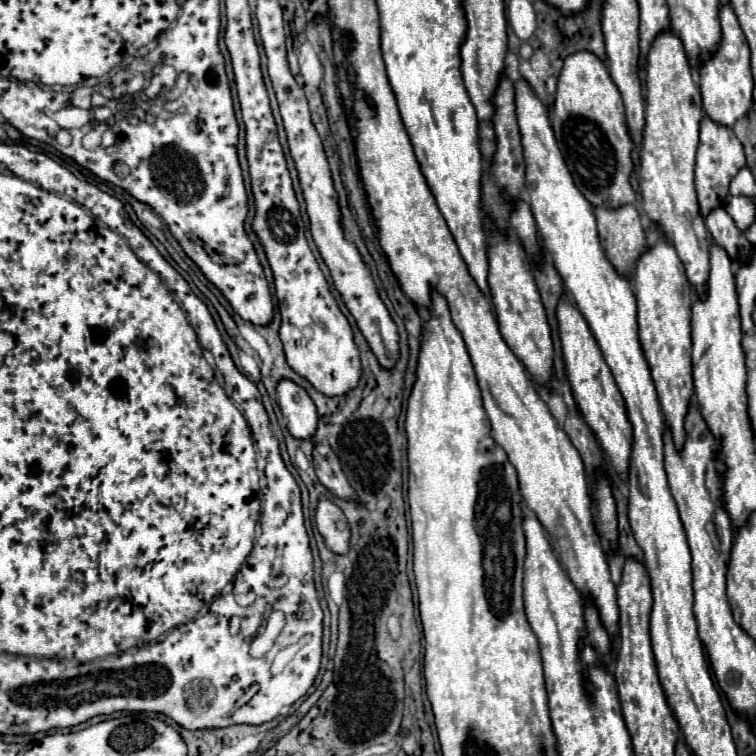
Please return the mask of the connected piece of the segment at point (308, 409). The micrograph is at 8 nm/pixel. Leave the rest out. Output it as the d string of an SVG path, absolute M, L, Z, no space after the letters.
M290 379L278 383L278 405L288 419L288 431L294 439L312 439L318 425L316 405L308 393Z

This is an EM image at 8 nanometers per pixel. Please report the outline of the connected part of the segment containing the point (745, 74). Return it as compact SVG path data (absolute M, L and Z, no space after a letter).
M732 7L720 9L720 25L722 25L722 41L718 51L712 55L712 59L704 61L700 69L700 91L702 91L702 103L706 115L714 123L732 129L734 123L746 117L752 107L754 79L750 73L750 49Z

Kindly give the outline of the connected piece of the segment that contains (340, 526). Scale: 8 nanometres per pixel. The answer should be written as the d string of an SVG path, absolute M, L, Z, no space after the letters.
M320 499L318 507L316 507L316 527L318 527L320 535L324 537L326 547L332 553L336 553L336 555L348 553L350 527L348 527L344 513L330 499Z

